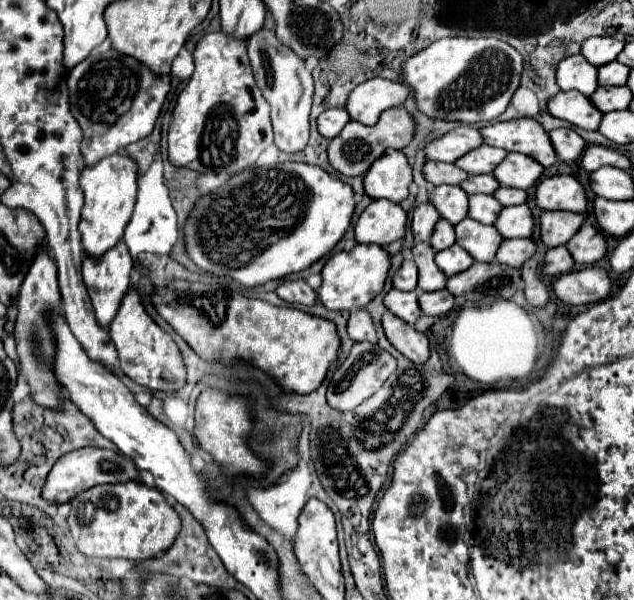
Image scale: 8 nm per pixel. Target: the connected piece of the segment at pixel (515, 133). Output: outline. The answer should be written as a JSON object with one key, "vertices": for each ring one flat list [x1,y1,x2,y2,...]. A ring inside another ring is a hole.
{"vertices":[[520,117,512,121,500,121,480,131,484,143,492,147,530,155,544,167,552,167,556,163,556,151,552,147,552,141,536,119]]}

